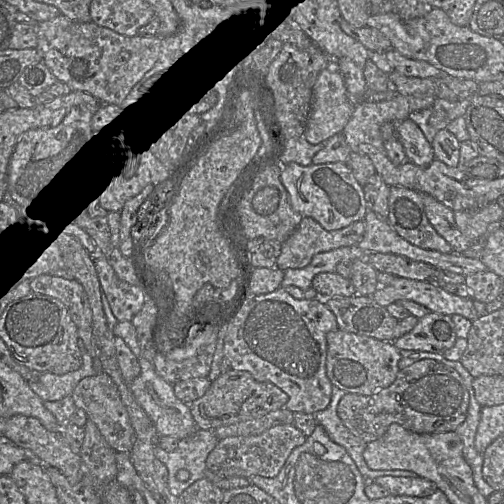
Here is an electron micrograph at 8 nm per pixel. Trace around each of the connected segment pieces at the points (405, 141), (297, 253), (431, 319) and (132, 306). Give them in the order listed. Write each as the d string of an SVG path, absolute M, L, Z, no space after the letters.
M407 118L398 122L395 129L408 161L419 167L429 166L435 159L433 148L417 124Z
M303 217L298 227L282 243L276 267L282 271L302 269L318 253L358 245L365 232L365 223L359 220L334 231L327 231L310 217Z
M430 312L418 319L415 327L394 340L399 350L441 353L456 341L456 331L449 315Z
M107 257L96 258L94 262L102 291L108 299L112 313L118 321L132 321L142 309L147 297L150 298L147 290L121 280Z

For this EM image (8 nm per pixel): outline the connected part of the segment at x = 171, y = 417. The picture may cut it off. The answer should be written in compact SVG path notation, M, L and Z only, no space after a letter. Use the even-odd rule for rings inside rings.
M142 356L138 357L141 371L138 377L130 382L130 389L148 417L153 422L159 436L172 436L179 439L177 448L167 452L159 446L155 446L155 457L162 462L168 470L168 488L172 495L181 497L184 491L196 481L207 476L206 459L216 446L218 439L212 430L203 430L197 427L189 404L179 400L174 394L174 385L165 381L157 374L151 361ZM179 470L186 470L189 478L186 481L177 480Z

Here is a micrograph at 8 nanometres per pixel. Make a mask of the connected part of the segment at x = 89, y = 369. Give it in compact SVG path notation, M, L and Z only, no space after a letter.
M82 345L82 365L79 369L63 375L38 373L34 380L28 382L43 401L56 401L71 395L81 379L96 373L95 359Z

